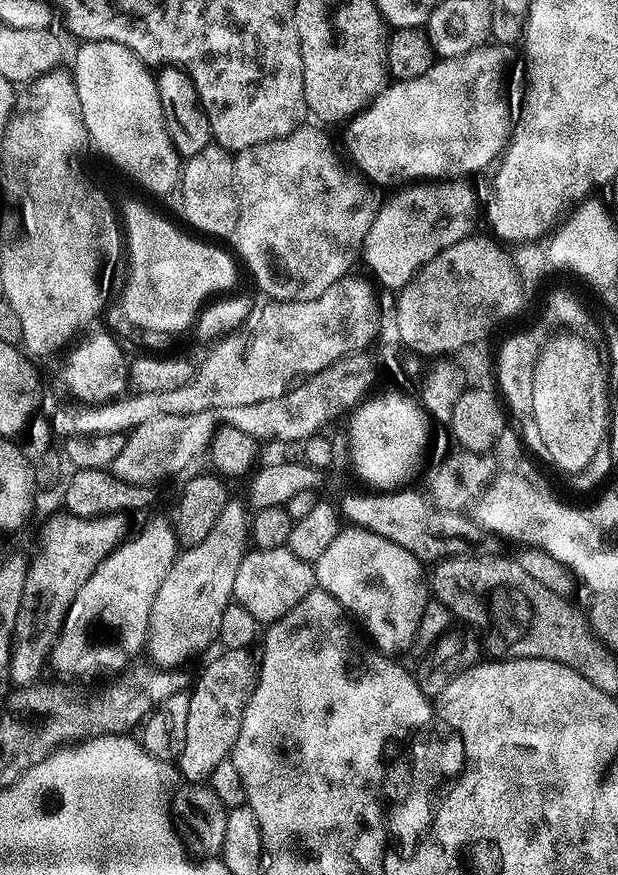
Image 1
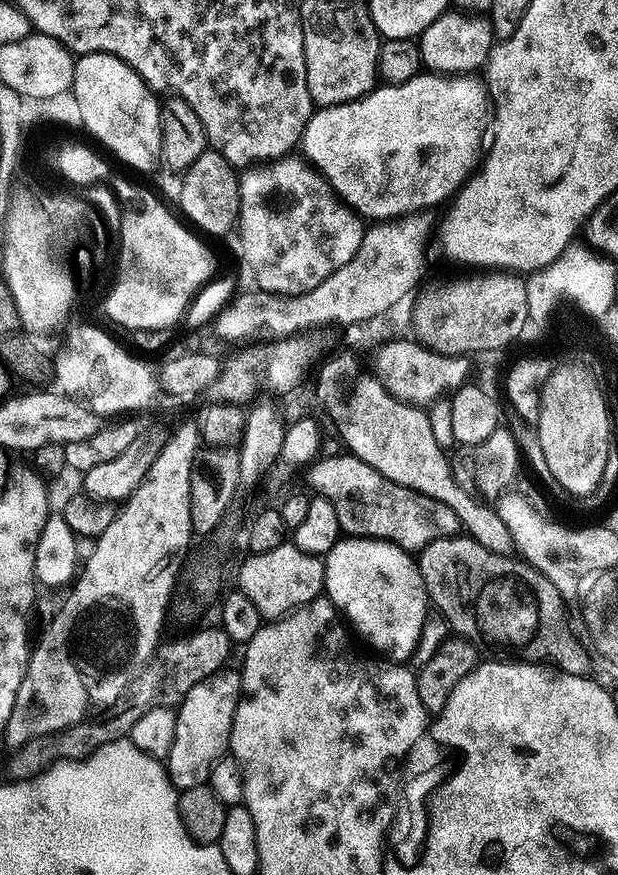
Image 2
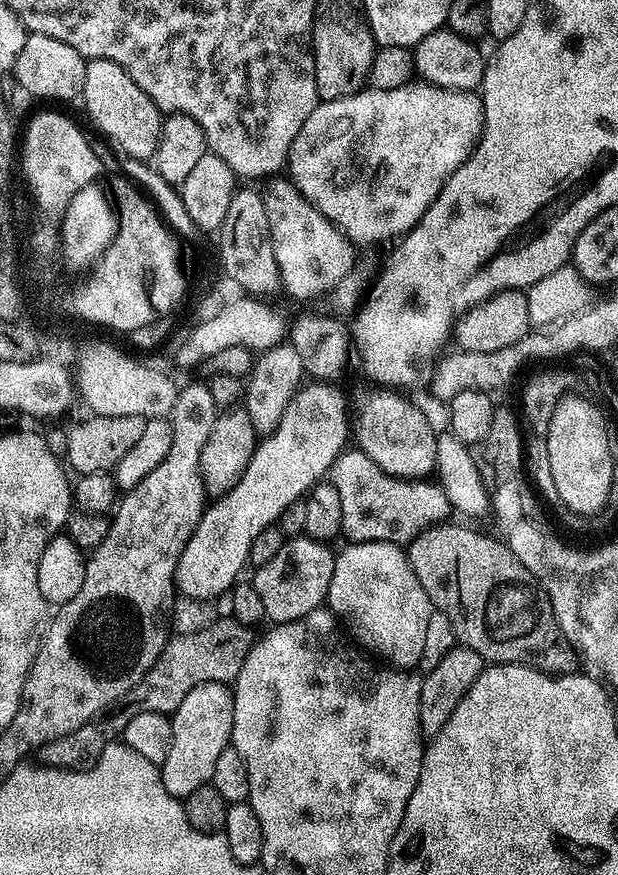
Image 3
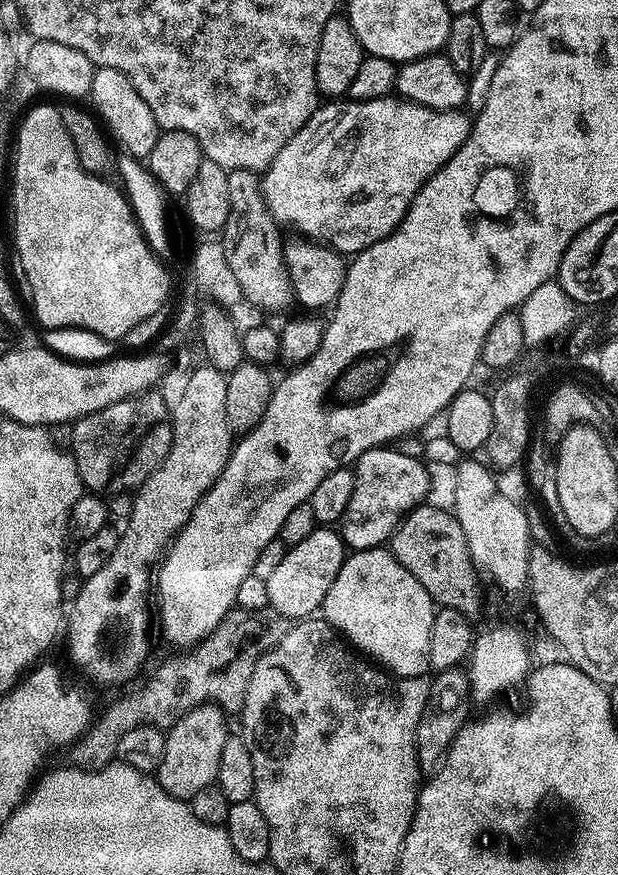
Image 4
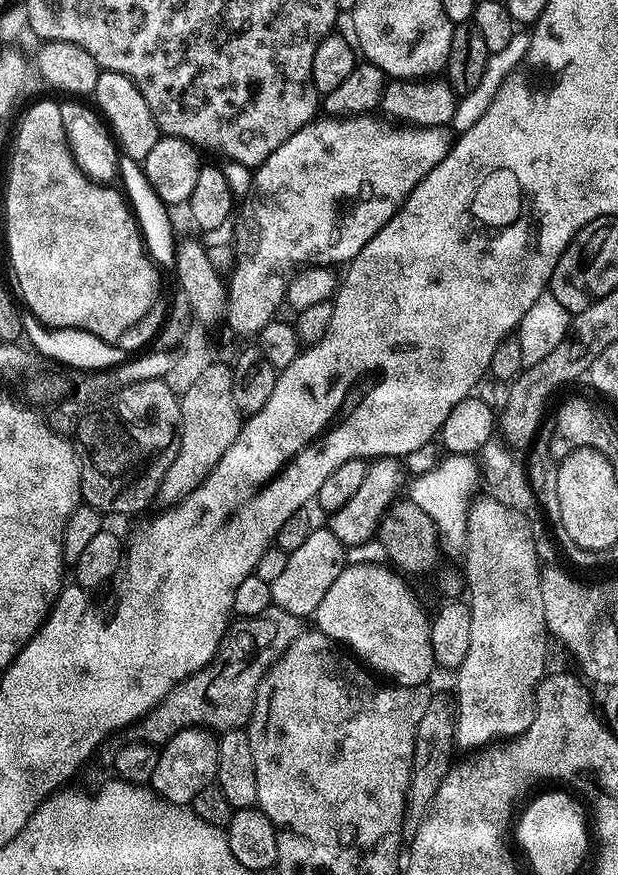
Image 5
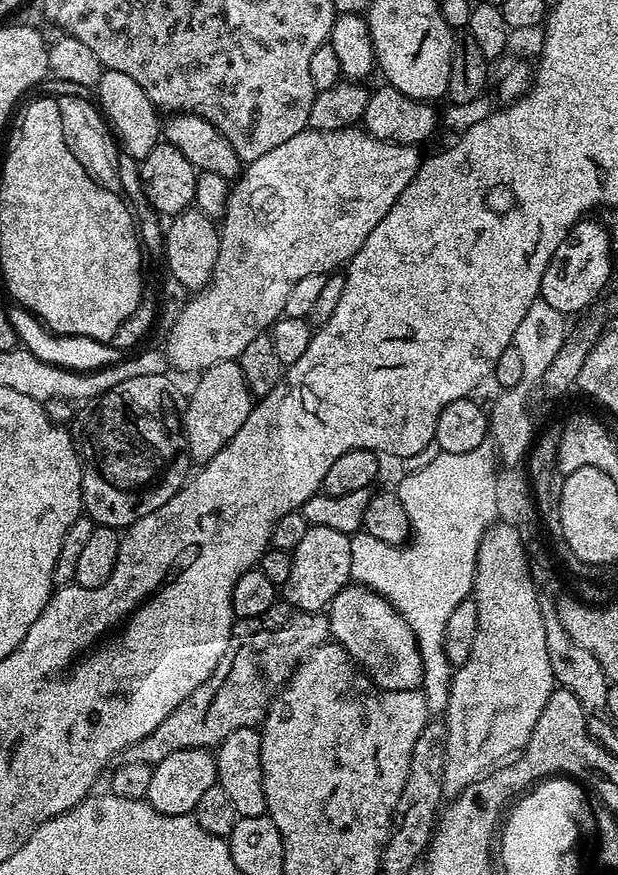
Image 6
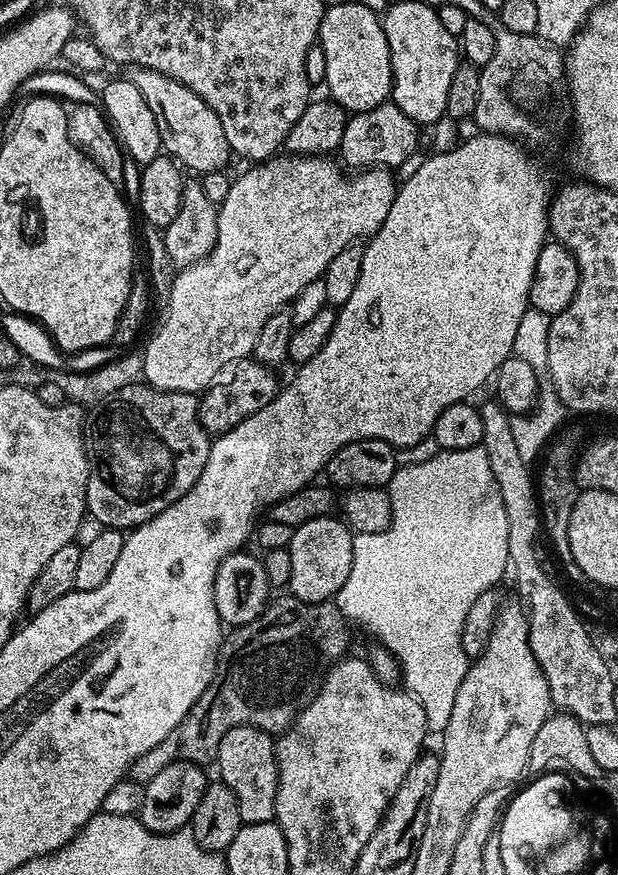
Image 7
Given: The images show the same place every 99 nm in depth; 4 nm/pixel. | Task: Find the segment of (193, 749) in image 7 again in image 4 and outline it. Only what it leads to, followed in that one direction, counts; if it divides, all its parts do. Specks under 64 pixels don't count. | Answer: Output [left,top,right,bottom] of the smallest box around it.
[71,608,290,772]

